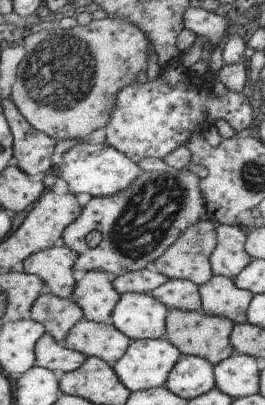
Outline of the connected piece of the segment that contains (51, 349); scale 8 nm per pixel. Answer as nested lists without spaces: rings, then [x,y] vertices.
[[[48,333],[37,343],[37,365],[59,374],[80,369],[87,359],[87,355],[67,348]]]

